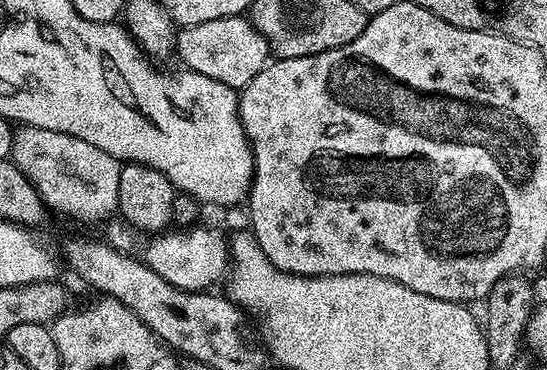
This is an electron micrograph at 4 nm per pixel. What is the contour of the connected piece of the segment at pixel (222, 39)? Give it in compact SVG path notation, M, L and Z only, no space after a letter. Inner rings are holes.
M245 16L225 17L224 19L208 19L208 23L196 23L179 28L176 33L176 57L183 61L185 68L192 73L208 75L208 79L216 79L216 83L224 83L236 91L241 91L246 84L268 64L271 56L270 47L264 35L256 31Z

